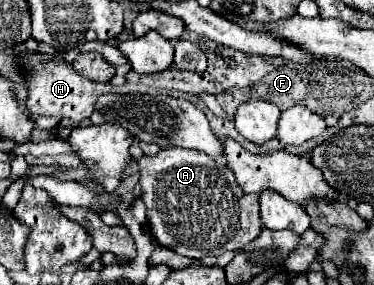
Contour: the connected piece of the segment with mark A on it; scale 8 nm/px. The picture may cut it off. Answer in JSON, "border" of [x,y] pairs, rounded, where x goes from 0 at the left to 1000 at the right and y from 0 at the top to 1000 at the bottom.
{"border":[[[455,516],[433,523],[417,551],[380,551],[374,607],[380,705],[390,712],[401,818],[433,867],[460,874],[476,895],[540,909],[556,895],[594,895],[599,881],[636,881],[701,811],[690,684],[652,684],[620,593],[604,586],[604,572],[583,572],[529,530]]]}

